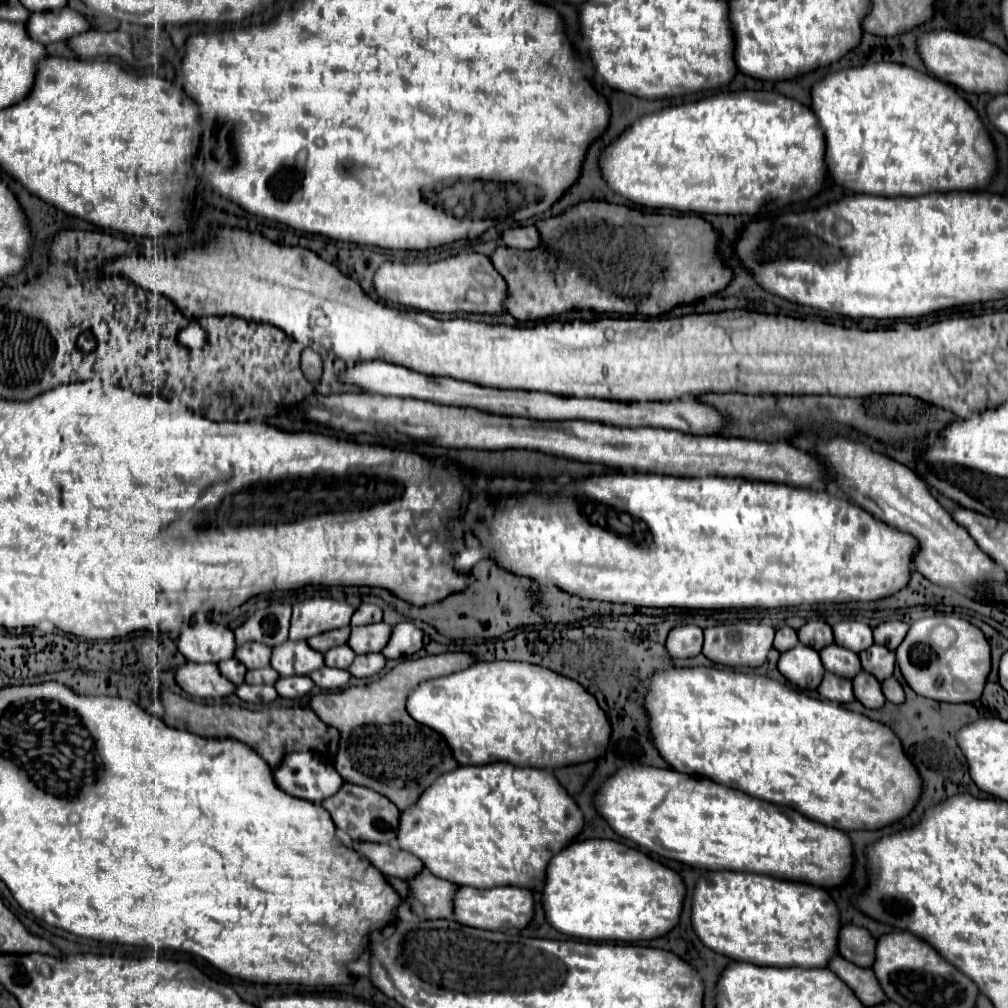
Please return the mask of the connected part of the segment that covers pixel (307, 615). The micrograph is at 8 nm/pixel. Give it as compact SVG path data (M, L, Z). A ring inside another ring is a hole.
M316 597L296 603L290 621L290 641L310 639L318 633L346 627L350 625L352 613L354 609L348 603L336 599Z

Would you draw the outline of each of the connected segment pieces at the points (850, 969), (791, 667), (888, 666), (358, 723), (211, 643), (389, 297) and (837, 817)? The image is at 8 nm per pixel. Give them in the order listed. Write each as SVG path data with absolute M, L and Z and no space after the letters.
M836 955L828 969L832 969L848 987L854 989L856 997L866 1005L880 1005L882 1001L886 1001L886 993L880 987L880 981L876 979L872 969L860 969L858 965L852 965L850 961L844 961L840 955Z
M800 643L780 655L778 671L800 689L816 689L824 677L820 655Z
M872 645L864 653L860 653L862 669L874 675L878 681L884 681L886 677L892 677L894 671L894 653L890 649L882 649L880 645Z
M442 653L420 659L406 659L400 661L390 673L368 685L346 687L346 691L338 693L326 691L314 695L310 709L324 723L330 723L340 731L340 749L336 755L336 771L340 777L348 783L364 785L386 795L400 809L412 807L432 785L432 781L456 769L458 761L438 731L416 723L408 715L406 699L420 685L420 681L424 683L428 679L444 677L468 669L474 663L478 663L478 655L474 653Z
M198 621L178 639L180 653L194 663L220 663L234 657L234 633L212 621Z
M460 253L436 263L382 263L374 275L378 297L392 305L412 307L428 313L478 313L504 315L508 285L492 261L480 253Z
M694 667L694 669L670 669L670 671L656 671L650 683L648 691L648 717L652 717L652 733L656 733L656 747L660 753L664 753L666 761L672 765L672 769L688 775L698 775L698 777L708 777L712 781L720 781L722 785L728 785L732 789L740 789L752 797L760 797L762 801L774 803L774 805L784 805L790 809L796 809L798 813L804 813L808 819L820 821L828 827L836 827L842 831L856 831L856 829L884 829L900 819L904 819L914 805L918 803L922 795L922 779L916 773L916 767L910 763L906 757L900 739L896 733L886 727L880 721L872 721L866 715L852 713L838 703L815 699L807 693L782 685L774 679L762 677L762 675L748 675L748 673L736 673L732 669L708 669L708 667Z

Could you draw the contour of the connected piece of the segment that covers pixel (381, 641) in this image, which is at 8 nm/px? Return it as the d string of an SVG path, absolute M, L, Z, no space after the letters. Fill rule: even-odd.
M386 623L376 625L364 625L364 627L352 627L352 635L348 639L348 645L358 653L376 653L382 651L388 643L388 637L392 635L392 627Z

